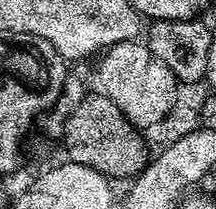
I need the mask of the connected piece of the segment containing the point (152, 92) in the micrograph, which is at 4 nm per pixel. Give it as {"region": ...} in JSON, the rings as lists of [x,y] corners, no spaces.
{"region":[[[140,40],[120,41],[104,50],[102,57],[105,58],[101,61],[101,77],[105,82],[102,83],[100,92],[118,103],[133,101],[133,105],[126,104],[123,109],[126,119],[132,125],[138,130],[146,131],[167,117],[165,104],[168,106],[174,96],[174,82],[169,68],[150,53],[148,44]]]}

